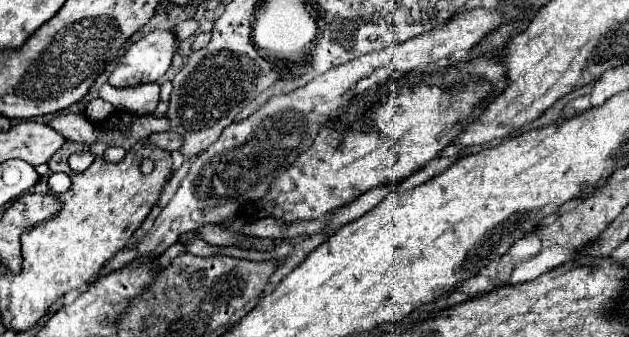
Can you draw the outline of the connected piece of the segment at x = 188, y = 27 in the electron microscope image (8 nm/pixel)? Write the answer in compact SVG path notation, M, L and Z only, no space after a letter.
M185 20L185 22L181 22L181 24L175 26L173 34L181 42L181 40L187 40L189 36L193 36L195 30L197 30L197 20Z

